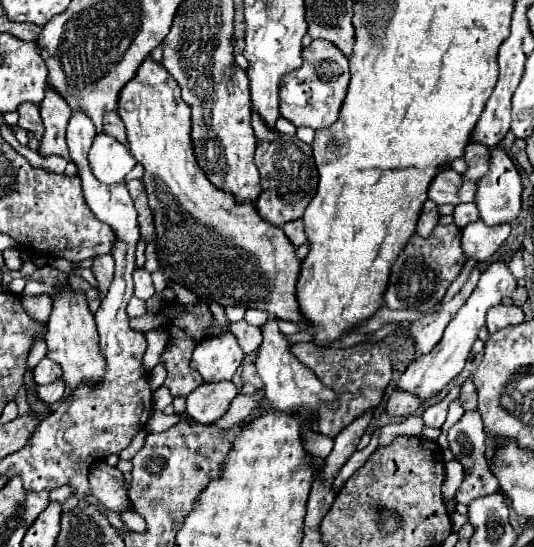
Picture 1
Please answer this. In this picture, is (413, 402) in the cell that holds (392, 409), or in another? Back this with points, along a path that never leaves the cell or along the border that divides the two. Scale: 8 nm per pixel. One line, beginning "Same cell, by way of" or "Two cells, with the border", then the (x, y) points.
Same cell, by way of (397, 400)

